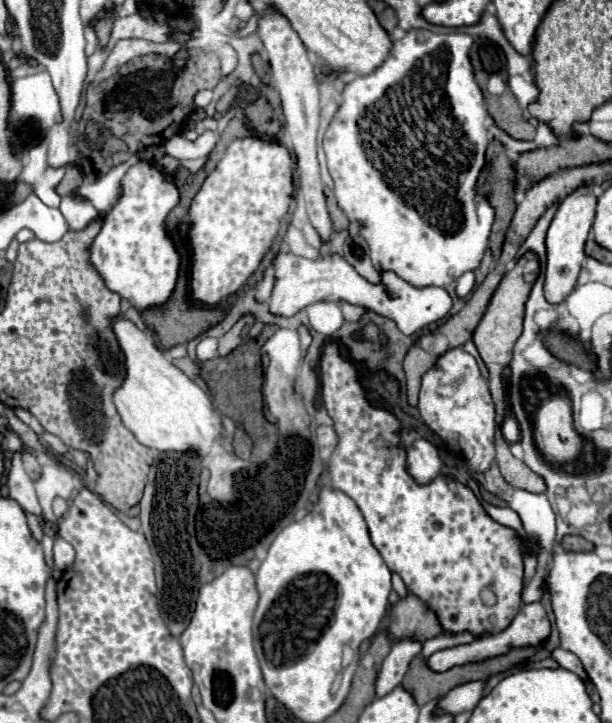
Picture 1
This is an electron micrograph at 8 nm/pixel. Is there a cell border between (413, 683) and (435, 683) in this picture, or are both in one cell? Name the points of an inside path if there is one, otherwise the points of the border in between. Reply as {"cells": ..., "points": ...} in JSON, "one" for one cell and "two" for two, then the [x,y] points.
{"cells":"one","points":[[424,683]]}

